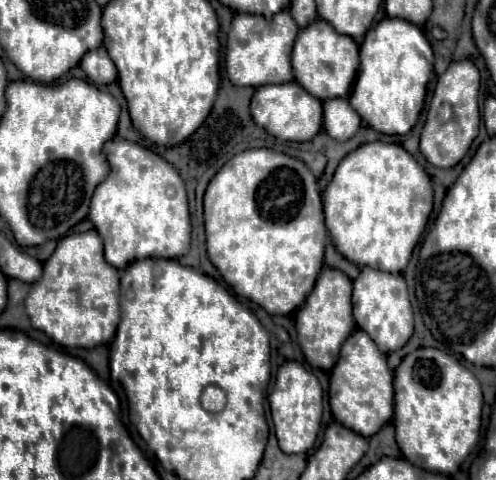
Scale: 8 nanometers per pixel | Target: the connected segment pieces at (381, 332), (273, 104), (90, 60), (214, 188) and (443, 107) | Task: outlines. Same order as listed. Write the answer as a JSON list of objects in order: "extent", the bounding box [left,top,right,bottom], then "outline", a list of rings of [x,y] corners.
[{"extent":[352,267,414,353],"outline":[[[362,267],[358,279],[354,281],[352,291],[352,313],[356,325],[366,331],[378,345],[382,353],[390,353],[400,349],[414,331],[414,317],[408,299],[408,287],[402,275],[392,275],[384,271],[376,271],[372,267]]]},{"extent":[250,81,322,141],"outline":[[[296,81],[282,85],[262,85],[256,89],[250,103],[252,119],[258,127],[266,129],[270,135],[282,141],[310,141],[322,127],[322,103],[310,95]]]},{"extent":[80,47,116,85],"outline":[[[98,47],[94,51],[88,51],[80,61],[82,71],[96,83],[96,85],[108,85],[116,81],[116,67],[112,59],[108,57],[104,47]]]},{"extent":[204,149,326,315],"outline":[[[246,149],[234,155],[206,187],[204,227],[208,257],[236,295],[258,303],[270,315],[290,315],[306,301],[322,269],[326,245],[322,199],[306,163],[272,149]]]},{"extent":[420,59,480,167],"outline":[[[468,59],[450,63],[446,73],[438,77],[438,85],[434,89],[428,117],[420,135],[420,151],[432,165],[454,167],[466,155],[468,147],[478,135],[480,125],[478,89],[480,89],[480,73],[476,65]]]}]

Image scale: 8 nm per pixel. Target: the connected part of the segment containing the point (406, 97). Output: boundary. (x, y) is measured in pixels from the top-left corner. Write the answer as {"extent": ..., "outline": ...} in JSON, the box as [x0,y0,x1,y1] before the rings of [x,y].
{"extent":[350,17,432,135],"outline":[[[394,17],[382,19],[366,33],[360,45],[360,71],[350,95],[350,105],[374,131],[406,135],[416,125],[424,107],[432,61],[432,47],[418,25]]]}

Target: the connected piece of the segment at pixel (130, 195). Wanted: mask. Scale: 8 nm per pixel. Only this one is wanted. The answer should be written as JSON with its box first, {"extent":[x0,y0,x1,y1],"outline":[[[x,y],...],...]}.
{"extent":[88,137,190,269],"outline":[[[120,137],[104,145],[104,157],[110,171],[92,195],[88,219],[104,239],[106,261],[124,269],[134,259],[178,259],[186,255],[190,251],[190,215],[180,173],[160,155]]]}

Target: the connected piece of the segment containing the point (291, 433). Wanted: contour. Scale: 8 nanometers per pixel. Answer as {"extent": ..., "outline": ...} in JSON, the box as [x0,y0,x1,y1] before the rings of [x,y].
{"extent":[268,361,323,453],"outline":[[[286,361],[276,373],[276,385],[268,395],[268,403],[280,449],[284,453],[304,453],[312,449],[318,437],[323,410],[323,393],[318,379],[306,371],[302,363]]]}

